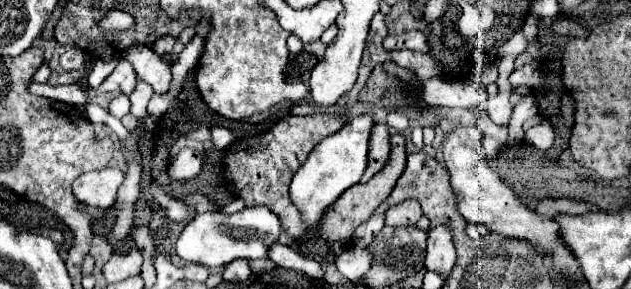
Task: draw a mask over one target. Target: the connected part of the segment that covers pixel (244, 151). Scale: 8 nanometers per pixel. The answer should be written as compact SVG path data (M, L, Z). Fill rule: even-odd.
M316 111L311 117L285 117L275 123L267 133L243 139L227 151L227 179L235 187L237 195L245 199L247 207L265 205L277 213L291 233L291 237L301 237L299 211L289 199L291 173L301 167L301 159L307 159L309 151L325 137L336 133L344 125L348 114L327 114Z

